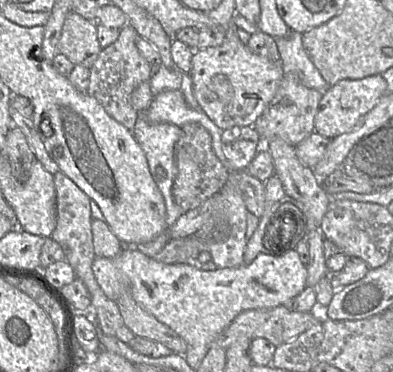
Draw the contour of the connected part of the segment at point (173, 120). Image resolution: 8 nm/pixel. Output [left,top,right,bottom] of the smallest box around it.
[143,89,229,169]

